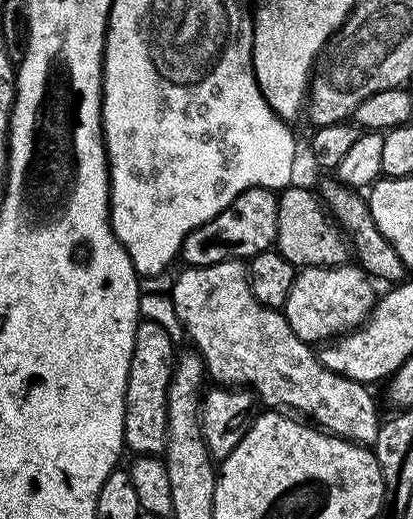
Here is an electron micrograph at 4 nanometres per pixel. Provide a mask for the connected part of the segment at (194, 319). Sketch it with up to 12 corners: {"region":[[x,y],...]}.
{"region":[[242,260],[169,288],[216,386],[374,446],[372,390],[329,371]]}

